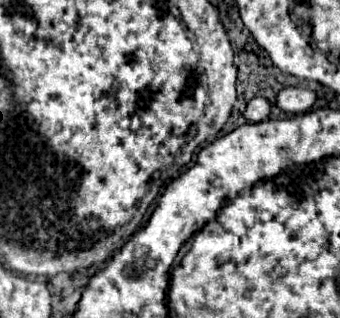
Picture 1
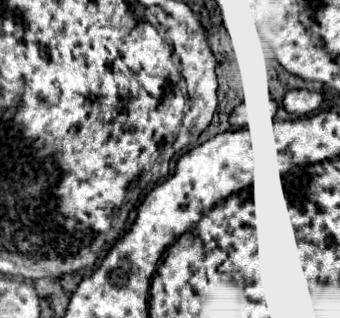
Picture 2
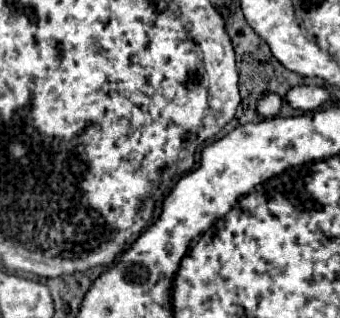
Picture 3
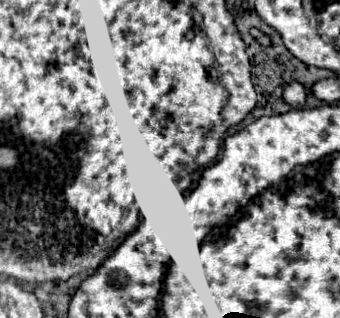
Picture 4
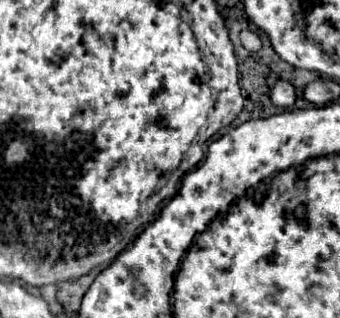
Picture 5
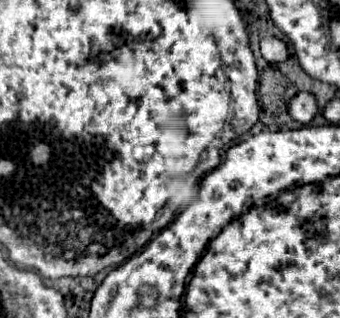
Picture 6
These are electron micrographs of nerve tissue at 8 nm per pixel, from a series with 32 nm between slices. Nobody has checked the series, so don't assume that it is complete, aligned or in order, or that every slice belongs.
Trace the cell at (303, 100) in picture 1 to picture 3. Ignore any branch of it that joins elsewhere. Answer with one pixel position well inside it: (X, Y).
(304, 98)

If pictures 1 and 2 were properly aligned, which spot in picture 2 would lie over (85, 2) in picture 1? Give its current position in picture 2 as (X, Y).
(69, 8)

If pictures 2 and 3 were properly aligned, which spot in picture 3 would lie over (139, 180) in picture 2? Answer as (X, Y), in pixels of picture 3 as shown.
(163, 173)

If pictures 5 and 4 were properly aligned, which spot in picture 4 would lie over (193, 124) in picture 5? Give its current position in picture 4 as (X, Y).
(206, 118)

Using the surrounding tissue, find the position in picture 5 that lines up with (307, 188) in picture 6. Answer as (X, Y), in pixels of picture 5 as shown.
(288, 175)

